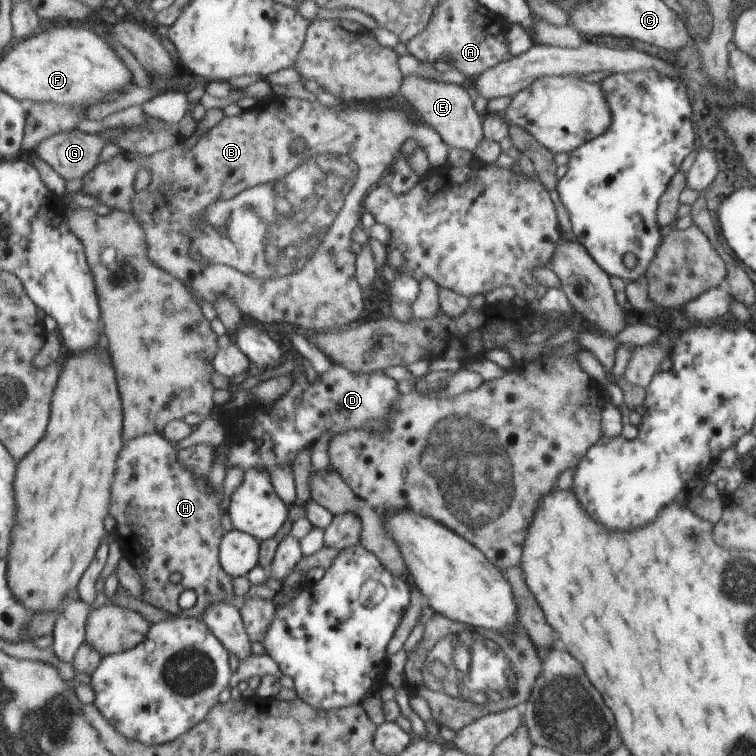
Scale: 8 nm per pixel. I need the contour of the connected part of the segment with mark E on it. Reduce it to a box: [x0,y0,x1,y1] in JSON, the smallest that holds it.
[401,76,484,153]

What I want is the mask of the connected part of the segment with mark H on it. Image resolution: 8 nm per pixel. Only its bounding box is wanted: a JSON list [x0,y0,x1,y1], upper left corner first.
[110,433,237,619]

